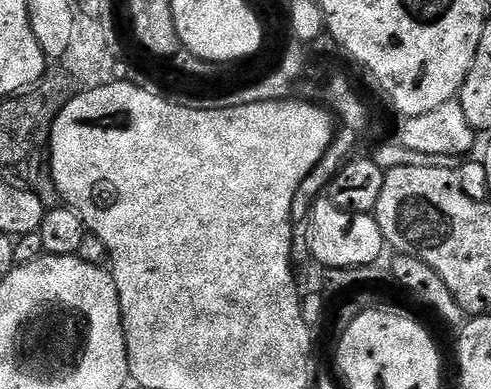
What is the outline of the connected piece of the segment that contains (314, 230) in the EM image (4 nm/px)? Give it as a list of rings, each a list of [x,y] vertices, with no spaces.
[[[318,198],[307,221],[307,239],[312,259],[322,264],[322,269],[368,268],[376,265],[381,251],[386,251],[385,235],[379,230],[376,215],[344,212],[334,206],[328,198]]]

